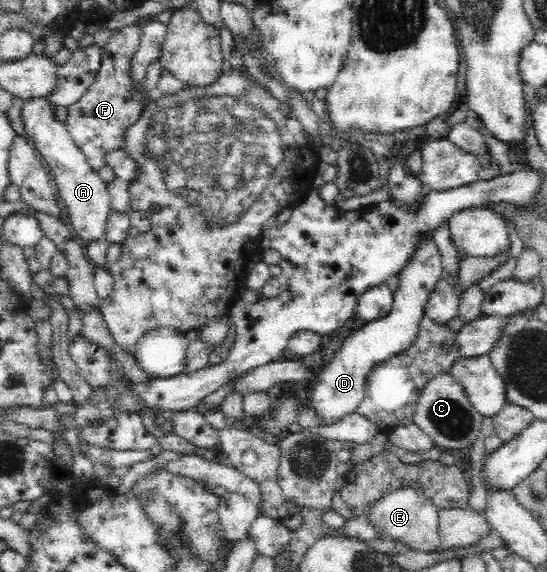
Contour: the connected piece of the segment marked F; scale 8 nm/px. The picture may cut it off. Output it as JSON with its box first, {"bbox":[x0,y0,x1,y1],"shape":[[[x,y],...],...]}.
{"bbox":[63,16,156,171],"shape":[[[153,16],[143,22],[136,21],[132,25],[113,31],[108,43],[101,48],[100,67],[95,81],[76,103],[67,107],[68,116],[63,124],[94,171],[100,171],[108,165],[107,153],[124,147],[128,129],[136,125],[145,105],[150,103],[150,100],[144,100],[144,78],[134,78],[131,61],[134,60],[140,45],[141,27],[155,18],[156,16]]]}

